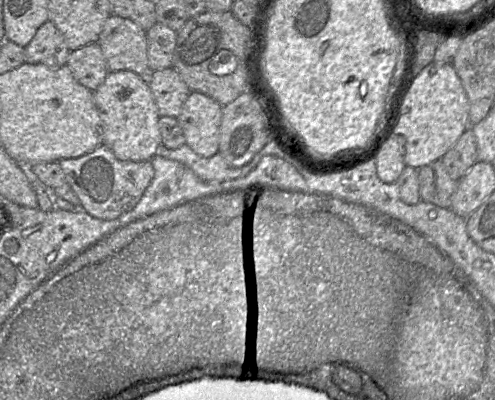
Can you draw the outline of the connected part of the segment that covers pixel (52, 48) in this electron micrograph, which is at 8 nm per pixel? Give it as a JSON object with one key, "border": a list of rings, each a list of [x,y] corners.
{"border":[[[50,20],[40,26],[25,47],[25,62],[60,68],[67,64],[70,50],[64,36]]]}

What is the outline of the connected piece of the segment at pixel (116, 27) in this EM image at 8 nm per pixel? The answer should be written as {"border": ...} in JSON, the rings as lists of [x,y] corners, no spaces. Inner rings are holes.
{"border":[[[110,15],[99,35],[98,44],[110,72],[126,70],[140,76],[148,76],[153,72],[148,65],[146,31],[132,20]]]}

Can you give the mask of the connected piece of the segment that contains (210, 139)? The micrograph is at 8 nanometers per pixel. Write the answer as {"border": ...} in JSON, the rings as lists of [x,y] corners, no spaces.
{"border":[[[191,91],[177,117],[185,144],[202,157],[211,157],[219,151],[222,107],[209,96]]]}

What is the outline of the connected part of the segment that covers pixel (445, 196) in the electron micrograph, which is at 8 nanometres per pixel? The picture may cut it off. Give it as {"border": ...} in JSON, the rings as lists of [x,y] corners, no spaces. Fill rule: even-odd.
{"border":[[[442,160],[418,169],[420,199],[442,208],[449,208],[450,198],[457,188]]]}

